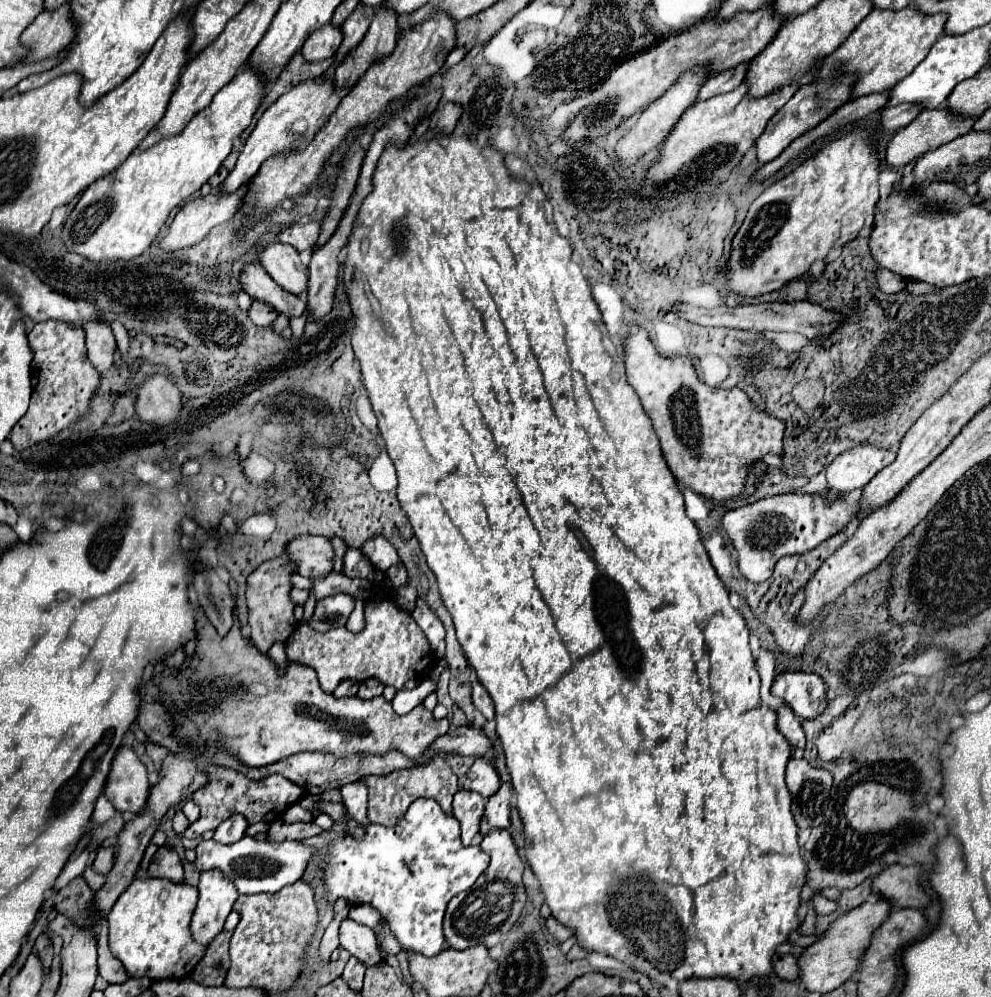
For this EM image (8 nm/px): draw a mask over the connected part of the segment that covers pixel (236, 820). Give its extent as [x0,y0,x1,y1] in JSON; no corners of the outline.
[214,813,248,845]

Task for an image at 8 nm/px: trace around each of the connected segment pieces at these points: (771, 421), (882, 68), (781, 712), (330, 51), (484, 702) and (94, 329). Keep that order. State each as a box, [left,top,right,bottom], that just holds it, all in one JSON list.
[[624,327,784,503],[816,5,946,101],[776,705,806,755],[302,23,342,63],[472,681,494,721],[84,321,116,373]]

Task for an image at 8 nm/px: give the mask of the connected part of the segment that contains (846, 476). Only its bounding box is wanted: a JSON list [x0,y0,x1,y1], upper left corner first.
[826,443,896,493]

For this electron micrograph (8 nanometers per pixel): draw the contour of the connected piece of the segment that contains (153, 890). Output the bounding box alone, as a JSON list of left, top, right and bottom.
[106,877,206,981]

